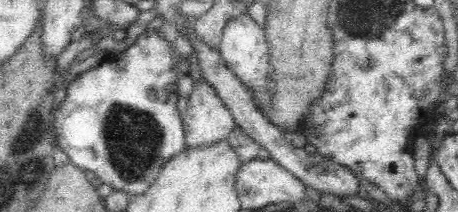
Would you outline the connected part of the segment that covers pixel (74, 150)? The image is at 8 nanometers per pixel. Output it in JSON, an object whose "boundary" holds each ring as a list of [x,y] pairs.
{"boundary":[[[151,28],[151,30],[145,30],[138,36],[137,40],[129,46],[123,53],[113,52],[108,54],[104,61],[96,68],[91,68],[87,72],[79,75],[77,79],[67,89],[67,96],[61,107],[59,108],[57,116],[57,122],[55,124],[55,130],[53,131],[56,136],[57,144],[63,148],[68,158],[80,166],[86,171],[95,173],[97,178],[101,179],[105,184],[111,186],[114,190],[125,190],[131,196],[143,194],[149,185],[153,182],[153,179],[157,176],[160,166],[168,159],[172,154],[175,154],[178,150],[181,150],[185,144],[185,130],[184,130],[184,116],[178,107],[178,74],[176,68],[173,66],[173,43],[171,40],[161,34],[159,29]]]}

